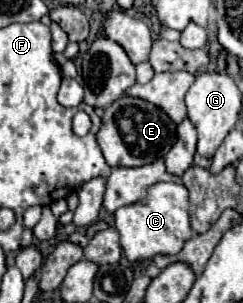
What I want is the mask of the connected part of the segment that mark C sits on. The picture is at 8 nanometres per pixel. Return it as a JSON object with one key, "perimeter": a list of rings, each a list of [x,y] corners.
{"perimeter":[[[158,182],[152,184],[148,188],[148,196],[140,202],[122,206],[114,212],[114,226],[120,232],[120,244],[122,250],[126,254],[128,260],[136,262],[136,260],[152,260],[156,254],[178,254],[184,246],[186,240],[190,240],[194,236],[194,230],[190,228],[190,220],[188,220],[188,192],[180,182]]]}

